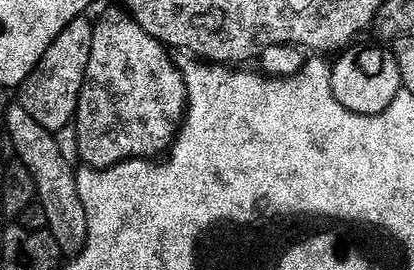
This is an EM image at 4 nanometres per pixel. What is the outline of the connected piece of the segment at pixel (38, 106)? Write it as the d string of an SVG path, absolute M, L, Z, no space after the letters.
M91 17L76 18L46 48L46 56L38 60L34 72L26 76L26 80L18 88L18 105L30 115L42 128L53 132L61 132L73 125L80 99L80 89L86 76L86 68L90 64L90 48L92 47L92 31L94 22Z

